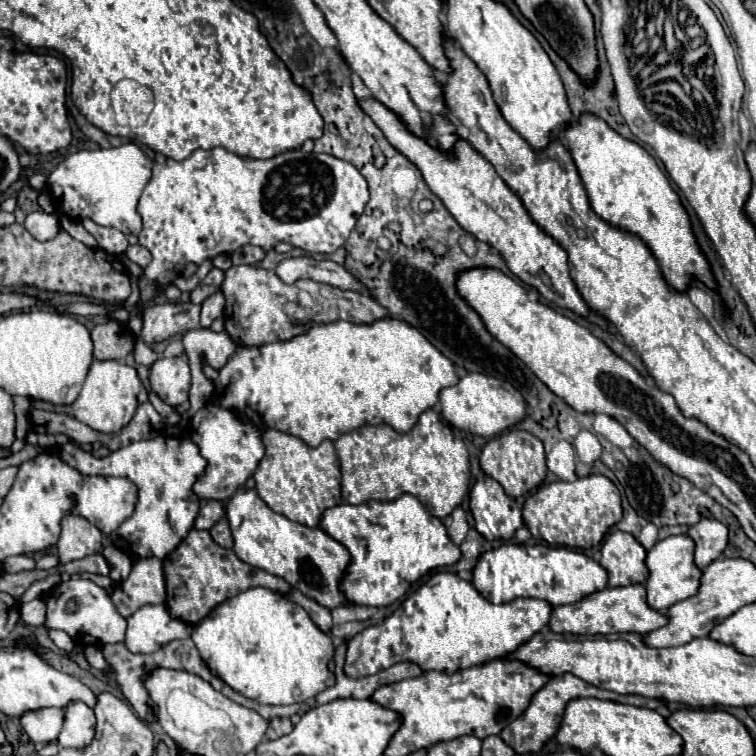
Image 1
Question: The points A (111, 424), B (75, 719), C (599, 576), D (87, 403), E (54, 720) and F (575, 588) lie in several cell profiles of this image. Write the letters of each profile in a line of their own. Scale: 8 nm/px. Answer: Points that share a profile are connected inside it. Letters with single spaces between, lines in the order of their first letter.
A D
B
C F
E

